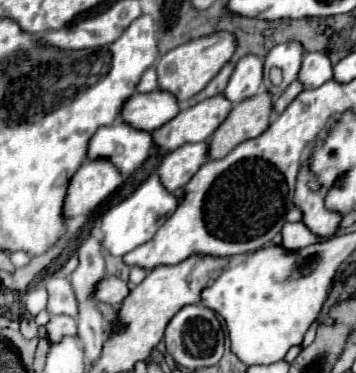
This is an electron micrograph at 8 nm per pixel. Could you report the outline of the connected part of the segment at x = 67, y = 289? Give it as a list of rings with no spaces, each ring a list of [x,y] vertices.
[[[51,276],[45,284],[49,302],[47,302],[47,312],[49,314],[65,314],[75,318],[77,316],[77,298],[73,294],[71,282],[63,276]]]

